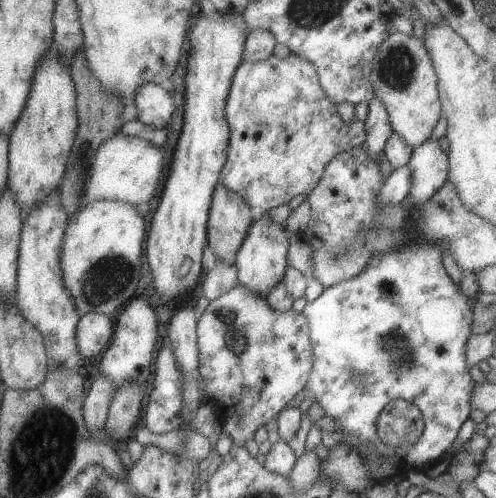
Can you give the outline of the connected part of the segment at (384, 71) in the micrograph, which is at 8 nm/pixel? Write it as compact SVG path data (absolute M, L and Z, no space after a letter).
M390 33L377 48L369 64L369 84L373 96L385 106L391 128L409 146L426 141L441 116L437 76L421 40L413 34Z

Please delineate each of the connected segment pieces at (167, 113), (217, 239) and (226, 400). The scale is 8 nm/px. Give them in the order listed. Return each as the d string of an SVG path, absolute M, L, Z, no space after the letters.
M143 82L133 94L136 106L136 119L153 128L167 128L172 118L175 104L171 92L165 91L155 83Z
M223 184L215 186L205 224L206 243L214 258L234 264L235 254L253 220L250 209L239 194L225 189Z
M235 284L233 288L223 292L219 298L215 297L209 300L208 305L201 313L201 316L196 322L196 343L197 343L197 358L198 358L198 372L202 377L204 394L210 398L214 407L213 411L216 412L216 418L223 434L227 434L231 438L232 444L243 445L245 441L252 438L253 432L258 426L264 426L273 416L276 416L279 411L287 404L294 396L301 390L307 379L312 367L312 348L309 338L308 324L305 316L301 312L296 312L293 308L287 312L275 312L265 300L266 296L259 296L247 288L243 288L243 284Z

